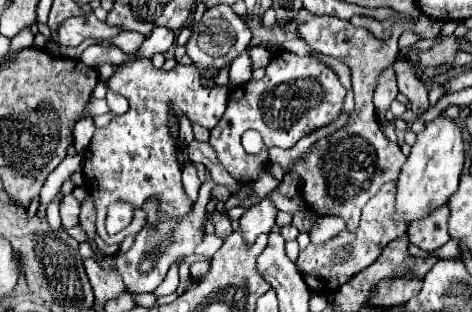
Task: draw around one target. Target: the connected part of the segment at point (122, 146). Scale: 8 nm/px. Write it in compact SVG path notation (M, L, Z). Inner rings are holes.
M136 59L132 63L118 65L114 75L108 79L108 87L114 93L124 95L130 103L130 109L124 115L112 117L106 127L96 129L84 157L84 179L96 205L98 235L104 239L106 245L114 245L122 243L126 235L138 233L146 225L146 213L142 211L142 203L146 199L156 197L158 211L176 221L192 211L194 203L182 189L178 147L170 133L168 115L170 111L174 111L176 117L180 117L180 113L186 115L190 123L198 123L208 129L216 127L222 113L226 111L228 89L218 85L212 89L204 87L200 83L200 71L192 65L176 65L170 71L160 71L154 69L152 61L148 59ZM114 201L132 203L136 215L126 229L116 235L108 235L104 227L104 217L108 205Z

